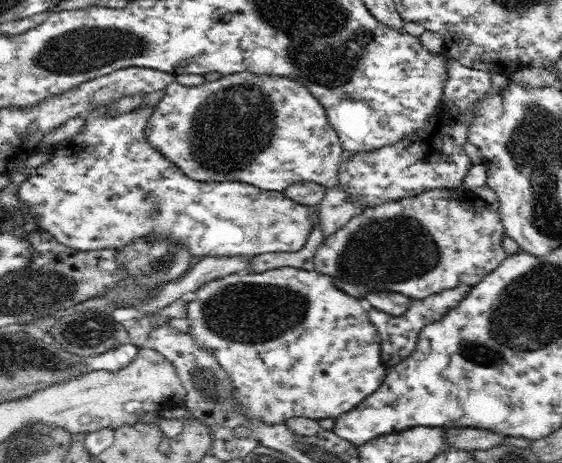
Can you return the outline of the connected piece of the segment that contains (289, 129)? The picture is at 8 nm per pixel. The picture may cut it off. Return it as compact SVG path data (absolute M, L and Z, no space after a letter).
M248 70L191 87L174 80L165 87L164 96L153 108L145 127L147 140L194 181L239 181L279 192L284 192L293 183L305 181L314 181L325 188L339 185L336 177L344 151L342 142L321 102L293 77L256 75Z

